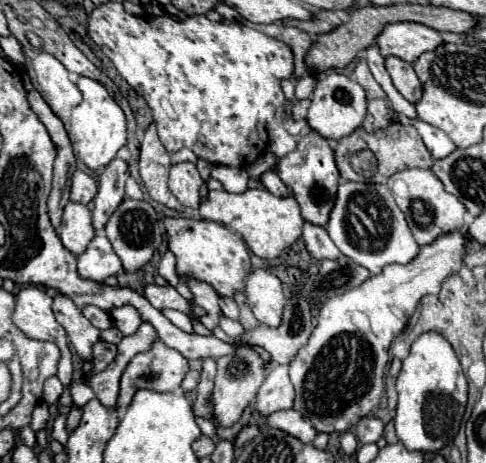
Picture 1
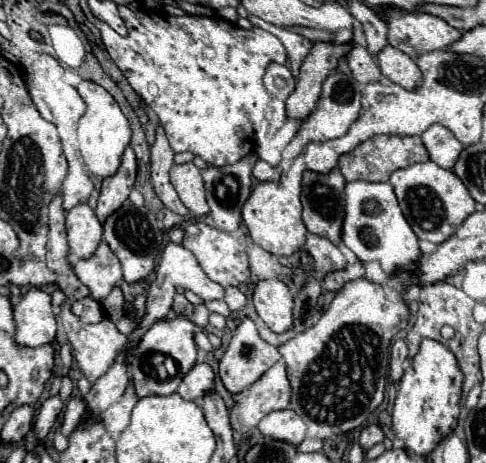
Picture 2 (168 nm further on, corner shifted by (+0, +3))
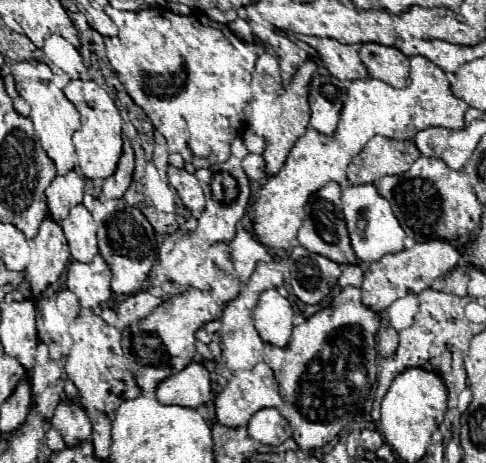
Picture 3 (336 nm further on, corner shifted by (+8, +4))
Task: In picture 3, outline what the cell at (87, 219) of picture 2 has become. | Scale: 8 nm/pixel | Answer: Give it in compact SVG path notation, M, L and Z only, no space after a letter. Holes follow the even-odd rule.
M84 206L72 208L68 218L60 222L60 226L68 240L72 260L90 262L98 254L98 246L96 246L98 224L92 220L90 212Z

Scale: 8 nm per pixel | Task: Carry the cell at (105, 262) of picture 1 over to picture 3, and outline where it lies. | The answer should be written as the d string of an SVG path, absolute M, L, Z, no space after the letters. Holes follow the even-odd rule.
M96 256L88 264L72 262L66 274L66 286L78 298L78 304L84 310L92 310L110 300L110 278L112 274L106 262L100 256Z

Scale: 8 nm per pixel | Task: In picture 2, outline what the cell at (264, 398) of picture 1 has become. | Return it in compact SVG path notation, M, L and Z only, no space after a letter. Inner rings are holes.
M284 361L272 365L254 385L248 387L246 397L236 403L232 415L246 427L256 427L270 411L286 409L290 405L290 381Z

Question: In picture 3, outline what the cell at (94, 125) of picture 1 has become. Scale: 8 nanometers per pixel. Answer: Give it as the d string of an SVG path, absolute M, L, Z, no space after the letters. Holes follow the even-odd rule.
M92 80L68 82L68 86L64 88L64 96L68 98L68 102L72 102L72 106L76 106L76 110L82 116L82 128L74 134L74 146L76 146L76 154L78 154L80 172L88 180L110 178L114 174L116 164L122 154L122 118L114 106L112 98L100 84L96 84Z

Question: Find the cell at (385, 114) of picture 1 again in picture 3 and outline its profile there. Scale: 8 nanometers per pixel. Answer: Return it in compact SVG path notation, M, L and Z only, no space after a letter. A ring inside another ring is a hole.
M414 56L410 60L408 88L396 90L374 78L362 78L350 82L336 132L324 136L312 130L312 126L308 126L306 134L294 144L280 172L272 176L258 190L258 198L252 206L258 218L254 224L254 232L270 248L276 250L290 248L298 228L302 226L304 204L308 202L308 194L315 194L316 190L320 190L328 182L338 182L338 184L346 182L348 164L372 136L380 134L396 140L412 140L416 132L430 126L460 130L464 126L462 118L466 108L468 106L462 100L454 98L450 92L450 74L422 56Z

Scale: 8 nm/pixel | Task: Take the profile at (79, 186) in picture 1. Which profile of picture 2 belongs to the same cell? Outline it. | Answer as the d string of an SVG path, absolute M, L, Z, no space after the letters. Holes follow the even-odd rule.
M72 161L60 189L62 199L64 199L64 209L72 209L78 203L86 203L92 191L94 191L94 185L88 173L84 171L84 165L80 161Z

